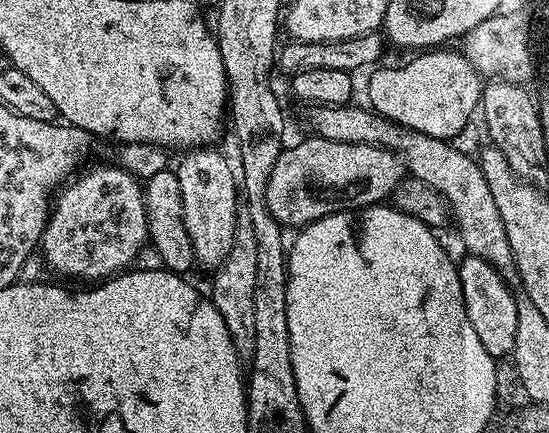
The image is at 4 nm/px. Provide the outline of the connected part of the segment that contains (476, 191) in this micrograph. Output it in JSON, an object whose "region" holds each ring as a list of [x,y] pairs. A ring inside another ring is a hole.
{"region":[[[313,106],[309,111],[309,124],[316,135],[335,142],[352,144],[377,144],[380,148],[390,148],[392,152],[403,154],[410,177],[419,182],[427,182],[431,190],[439,193],[449,204],[452,223],[457,223],[457,236],[461,239],[464,251],[470,256],[491,262],[495,270],[511,286],[520,285],[521,279],[513,261],[511,242],[507,242],[507,230],[503,230],[503,218],[491,198],[487,178],[483,178],[480,163],[472,155],[460,153],[448,140],[431,138],[427,134],[410,132],[370,111],[368,107],[354,106]]]}

